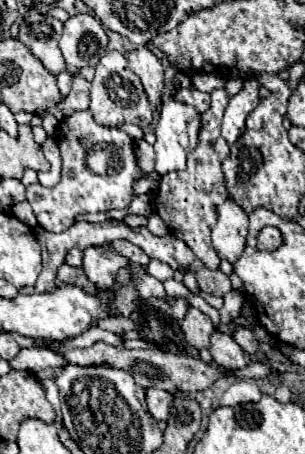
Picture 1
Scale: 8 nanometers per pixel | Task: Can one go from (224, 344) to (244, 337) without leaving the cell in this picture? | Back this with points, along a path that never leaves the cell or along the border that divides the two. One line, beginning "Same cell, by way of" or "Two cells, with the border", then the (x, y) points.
Two cells, with the border (232, 336), (234, 338), (234, 341), (236, 341), (237, 346), (240, 346), (241, 350), (245, 351), (245, 354), (250, 354), (253, 358)

